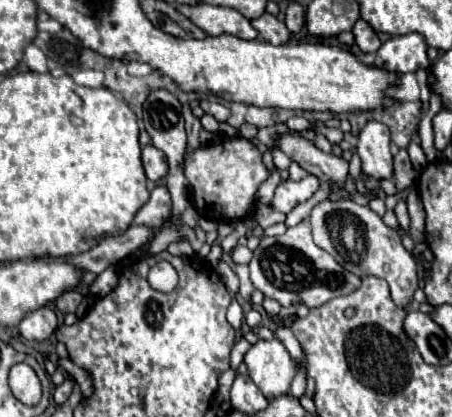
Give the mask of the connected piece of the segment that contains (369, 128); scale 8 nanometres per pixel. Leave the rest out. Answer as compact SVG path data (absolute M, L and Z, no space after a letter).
M367 122L367 126L359 134L357 154L363 162L363 174L385 180L393 176L393 154L391 154L391 138L389 128L381 122Z

